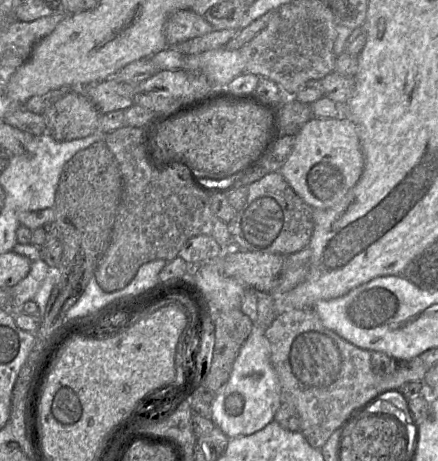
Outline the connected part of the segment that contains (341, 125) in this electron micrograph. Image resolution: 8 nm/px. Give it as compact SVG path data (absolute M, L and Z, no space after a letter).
M347 118L309 120L295 135L295 143L280 173L297 195L313 209L329 209L355 186L364 169L364 157L355 124Z

